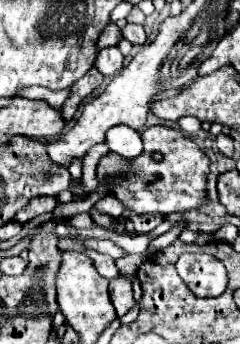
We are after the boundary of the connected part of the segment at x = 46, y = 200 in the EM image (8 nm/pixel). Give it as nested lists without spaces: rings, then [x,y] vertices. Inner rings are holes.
[[[40,196],[40,198],[34,198],[32,202],[28,202],[28,206],[24,208],[24,216],[30,212],[32,218],[44,214],[44,212],[54,212],[56,208],[56,200],[52,196]]]

